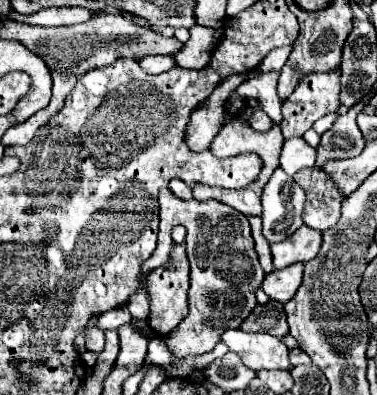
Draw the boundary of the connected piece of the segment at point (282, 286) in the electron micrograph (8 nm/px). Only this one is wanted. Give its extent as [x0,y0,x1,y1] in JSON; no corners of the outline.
[260,263,304,304]

